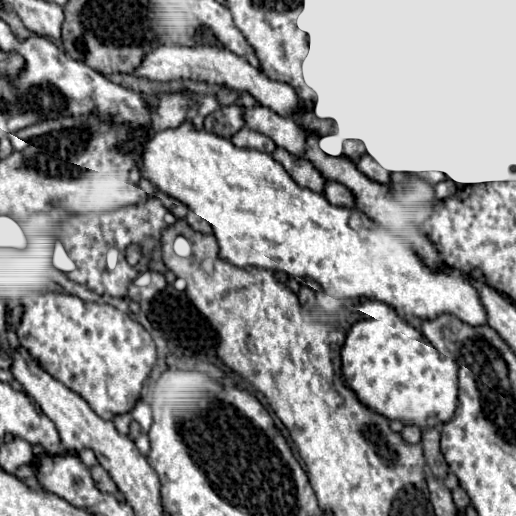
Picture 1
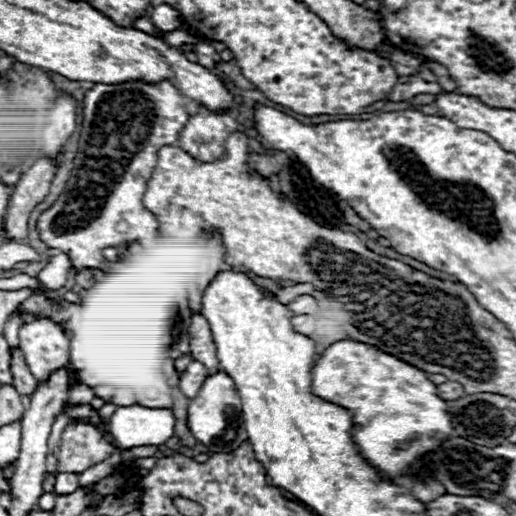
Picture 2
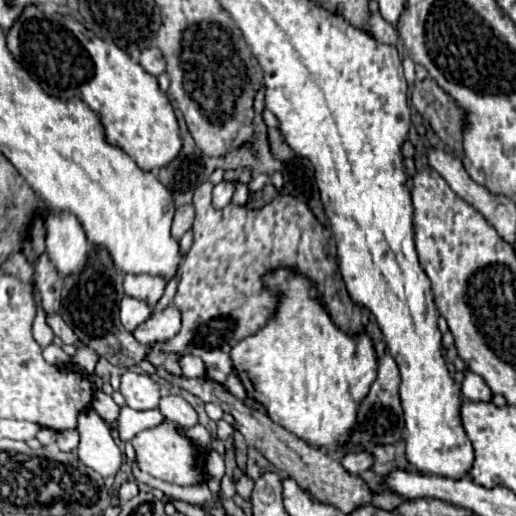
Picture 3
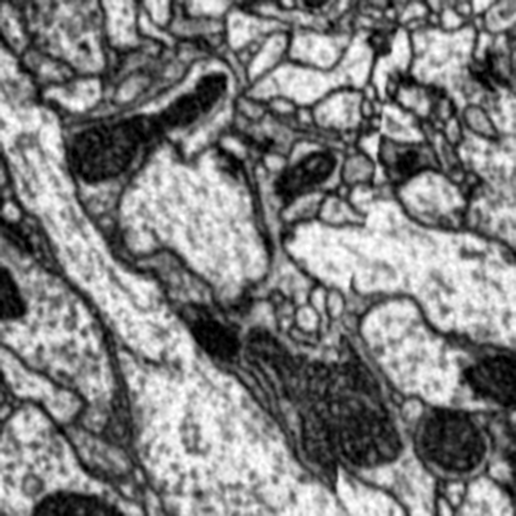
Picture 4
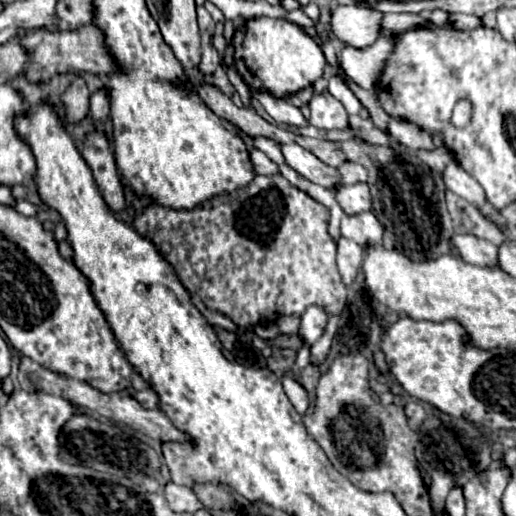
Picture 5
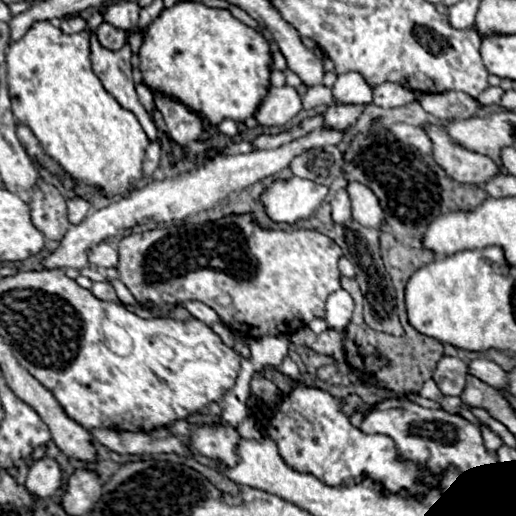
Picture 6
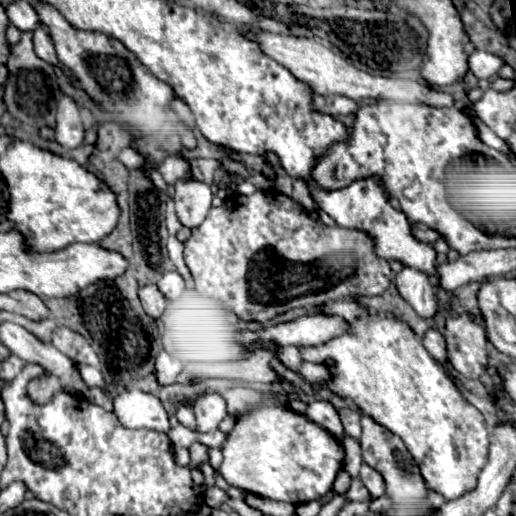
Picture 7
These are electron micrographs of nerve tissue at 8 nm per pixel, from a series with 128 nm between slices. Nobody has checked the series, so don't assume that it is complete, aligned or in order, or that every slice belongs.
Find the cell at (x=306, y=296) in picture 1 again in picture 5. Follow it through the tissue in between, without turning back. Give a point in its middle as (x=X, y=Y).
(x=314, y=319)

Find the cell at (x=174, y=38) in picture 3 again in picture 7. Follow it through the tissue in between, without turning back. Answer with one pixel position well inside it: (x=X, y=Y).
(x=110, y=73)

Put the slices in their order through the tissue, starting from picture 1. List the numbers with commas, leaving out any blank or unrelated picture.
1, 2, 4, 3, 5, 7, 6

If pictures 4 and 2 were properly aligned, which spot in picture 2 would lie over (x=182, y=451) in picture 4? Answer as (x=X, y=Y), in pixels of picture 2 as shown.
(x=425, y=160)

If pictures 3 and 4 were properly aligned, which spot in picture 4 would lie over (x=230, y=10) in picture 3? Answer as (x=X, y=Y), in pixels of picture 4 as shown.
(x=354, y=482)

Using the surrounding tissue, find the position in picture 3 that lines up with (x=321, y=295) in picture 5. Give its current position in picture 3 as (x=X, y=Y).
(x=208, y=211)

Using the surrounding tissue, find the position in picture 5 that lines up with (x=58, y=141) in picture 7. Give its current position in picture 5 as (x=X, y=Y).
(x=426, y=409)

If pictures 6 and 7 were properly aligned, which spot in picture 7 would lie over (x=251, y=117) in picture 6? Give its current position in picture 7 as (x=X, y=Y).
(x=240, y=387)

